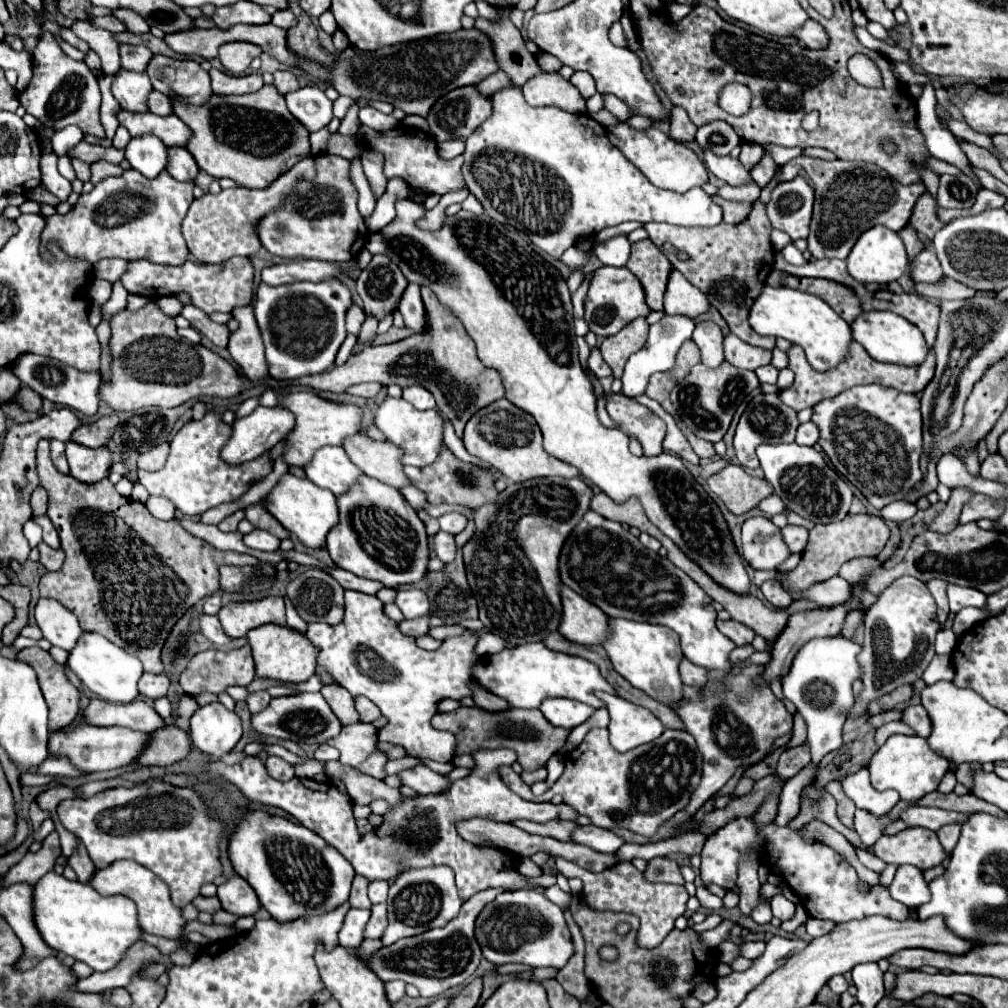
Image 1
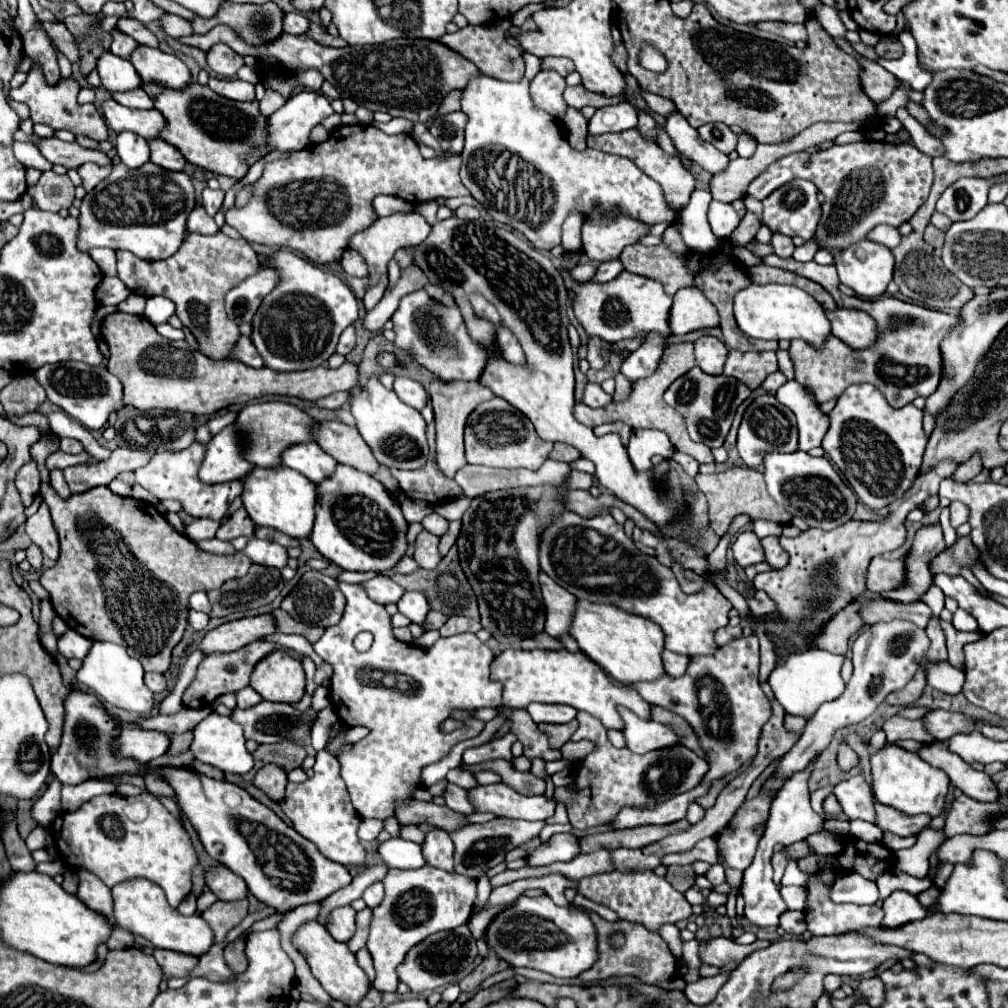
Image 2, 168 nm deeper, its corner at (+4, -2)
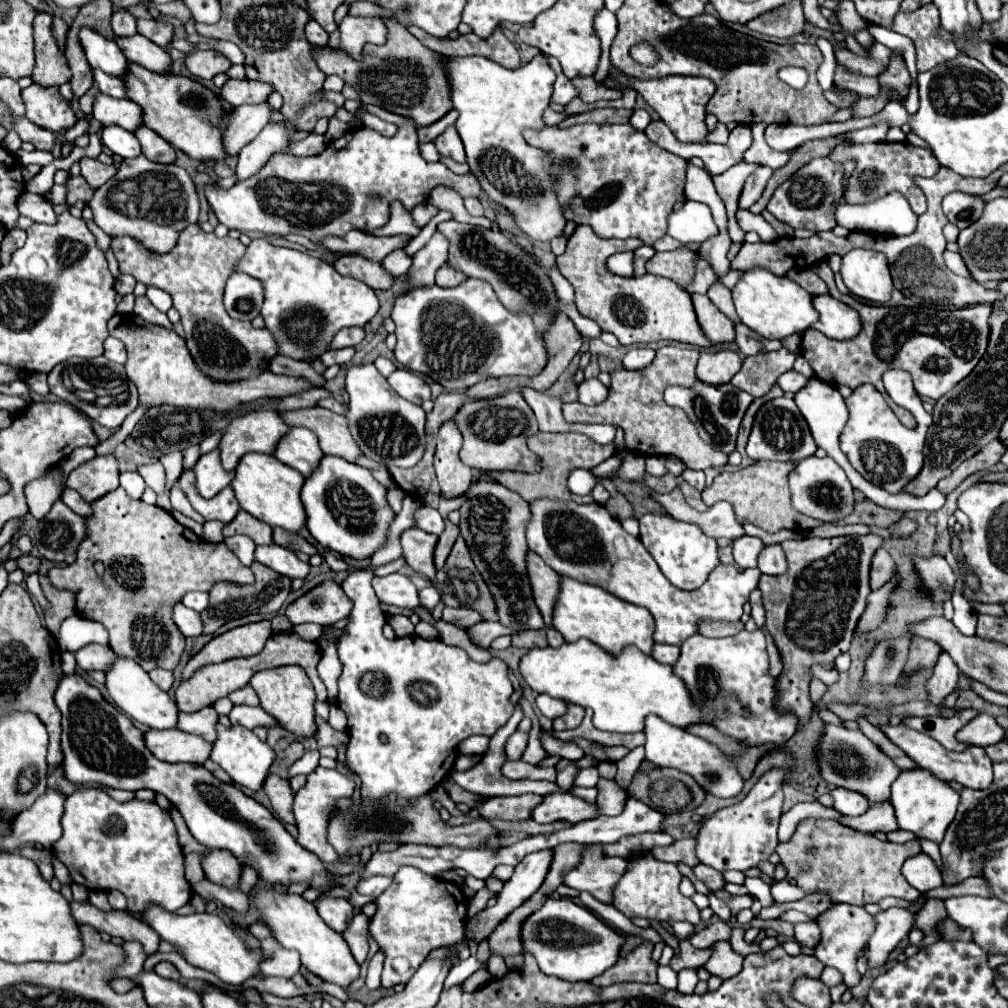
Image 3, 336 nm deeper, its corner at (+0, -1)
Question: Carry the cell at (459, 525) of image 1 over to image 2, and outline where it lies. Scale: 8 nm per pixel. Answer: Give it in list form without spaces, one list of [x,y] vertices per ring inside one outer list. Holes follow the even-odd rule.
[[[430,513],[430,515],[426,515],[426,517],[422,519],[422,527],[424,527],[426,531],[442,537],[442,533],[448,531],[448,521],[446,521],[444,517],[440,517],[438,513]]]

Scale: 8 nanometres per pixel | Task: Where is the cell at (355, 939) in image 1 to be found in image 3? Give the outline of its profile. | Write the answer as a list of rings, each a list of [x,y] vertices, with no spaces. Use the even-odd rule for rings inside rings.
[[[324,898],[318,902],[316,908],[322,920],[336,932],[344,932],[344,928],[348,928],[348,922],[354,914],[352,904],[344,898]]]

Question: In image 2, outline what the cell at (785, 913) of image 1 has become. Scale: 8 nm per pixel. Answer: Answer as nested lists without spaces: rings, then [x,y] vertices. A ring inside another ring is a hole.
[[[788,911],[788,913],[784,913],[784,917],[780,917],[780,927],[790,935],[802,935],[806,931],[804,911]]]

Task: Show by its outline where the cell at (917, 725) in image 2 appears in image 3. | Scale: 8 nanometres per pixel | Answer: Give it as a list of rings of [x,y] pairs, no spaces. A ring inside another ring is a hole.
[[[962,710],[956,712],[952,718],[940,718],[940,716],[926,716],[926,718],[904,718],[902,724],[908,724],[908,728],[914,728],[922,734],[928,734],[930,738],[938,740],[944,748],[952,750],[964,750],[966,744],[958,742],[954,734],[970,722],[978,712],[976,710]]]

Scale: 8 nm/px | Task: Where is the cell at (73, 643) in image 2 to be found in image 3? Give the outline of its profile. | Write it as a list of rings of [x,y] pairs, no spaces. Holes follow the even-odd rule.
[[[86,644],[86,648],[76,650],[74,658],[82,670],[104,670],[112,662],[114,654],[112,654],[110,646]]]

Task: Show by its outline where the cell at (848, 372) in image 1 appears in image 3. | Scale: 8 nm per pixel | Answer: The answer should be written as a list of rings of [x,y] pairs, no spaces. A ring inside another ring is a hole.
[[[826,262],[814,264],[812,270],[828,284],[830,294],[834,298],[838,298],[840,302],[846,302],[848,306],[852,306],[854,310],[858,310],[860,320],[862,320],[862,332],[852,338],[852,340],[844,340],[844,342],[836,342],[832,338],[827,338],[819,331],[809,328],[802,336],[802,356],[808,360],[808,364],[814,370],[814,376],[818,380],[826,380],[828,384],[834,386],[850,386],[856,388],[860,384],[874,384],[886,398],[886,390],[882,386],[882,374],[886,370],[898,368],[898,370],[906,370],[912,380],[914,380],[914,388],[920,396],[928,396],[928,398],[940,398],[944,396],[944,392],[950,392],[960,380],[964,380],[974,366],[978,364],[978,360],[984,356],[986,352],[986,344],[988,344],[988,318],[992,312],[990,304],[980,304],[980,306],[972,306],[972,308],[938,308],[938,306],[876,306],[876,304],[862,304],[860,300],[856,300],[854,296],[846,296],[840,294],[840,290],[834,284],[834,274],[830,270],[830,266]]]

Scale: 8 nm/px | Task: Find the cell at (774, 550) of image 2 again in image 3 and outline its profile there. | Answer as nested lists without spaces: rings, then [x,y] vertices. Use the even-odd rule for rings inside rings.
[[[780,544],[764,546],[764,550],[758,556],[758,568],[762,574],[772,574],[772,576],[784,574],[788,570],[788,560],[782,552],[782,546]]]

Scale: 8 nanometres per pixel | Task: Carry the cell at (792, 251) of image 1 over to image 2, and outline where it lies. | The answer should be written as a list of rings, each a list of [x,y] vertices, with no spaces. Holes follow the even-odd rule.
[[[772,233],[772,247],[774,247],[774,253],[780,257],[790,257],[794,251],[792,239],[786,235],[780,235],[780,233]]]

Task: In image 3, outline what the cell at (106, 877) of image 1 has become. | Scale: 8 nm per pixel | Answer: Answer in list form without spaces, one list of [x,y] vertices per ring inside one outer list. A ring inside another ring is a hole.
[[[148,904],[148,908],[144,908],[144,912],[140,912],[140,914],[142,914],[142,920],[150,928],[154,928],[162,940],[170,942],[186,962],[216,974],[224,984],[238,986],[246,978],[256,976],[260,972],[258,962],[262,958],[262,952],[248,950],[246,944],[216,914],[202,912],[202,914],[180,916],[174,912],[164,912],[164,908],[160,908],[158,904]]]

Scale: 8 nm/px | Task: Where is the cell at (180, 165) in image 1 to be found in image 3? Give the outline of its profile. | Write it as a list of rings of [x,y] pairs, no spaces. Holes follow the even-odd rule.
[[[140,126],[134,134],[140,140],[142,154],[148,160],[160,162],[160,164],[174,164],[176,162],[176,150],[164,138],[160,138],[156,132],[152,132],[146,126]]]

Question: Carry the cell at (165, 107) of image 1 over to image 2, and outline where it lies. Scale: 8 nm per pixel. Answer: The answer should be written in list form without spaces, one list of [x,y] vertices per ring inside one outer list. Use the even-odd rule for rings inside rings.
[[[142,87],[138,89],[130,89],[130,91],[118,91],[118,93],[112,93],[112,99],[118,101],[120,105],[126,105],[126,107],[136,107],[136,109],[152,109],[152,99],[142,91]]]

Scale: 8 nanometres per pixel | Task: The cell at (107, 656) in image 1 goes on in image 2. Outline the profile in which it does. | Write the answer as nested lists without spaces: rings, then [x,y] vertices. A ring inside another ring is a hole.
[[[94,641],[88,657],[82,663],[82,669],[76,673],[78,681],[84,683],[90,691],[94,691],[102,701],[112,703],[114,707],[136,713],[138,717],[146,717],[154,709],[154,693],[144,685],[144,671],[138,659],[130,657],[122,645]]]

